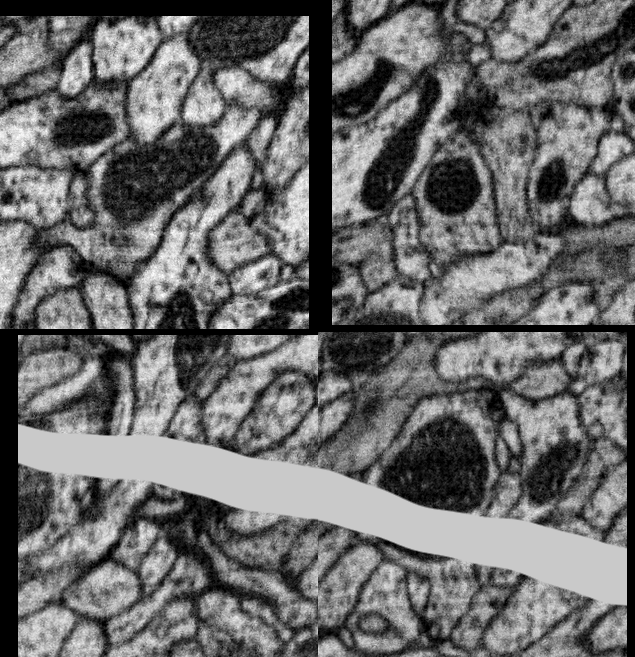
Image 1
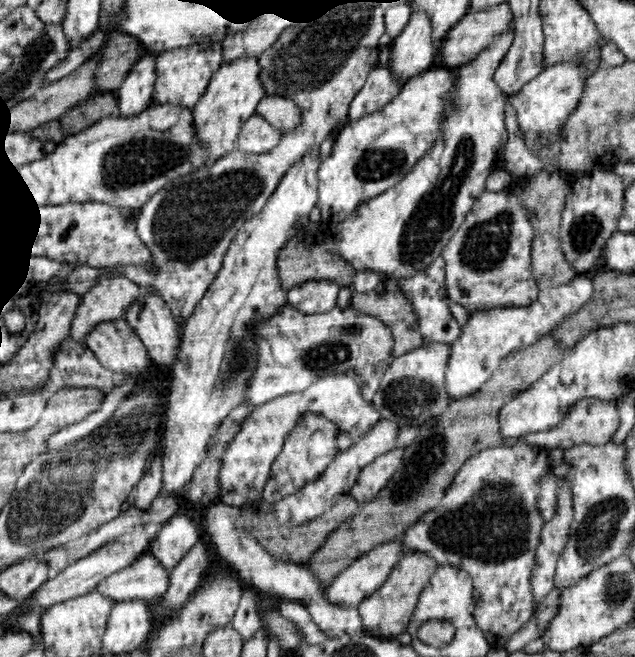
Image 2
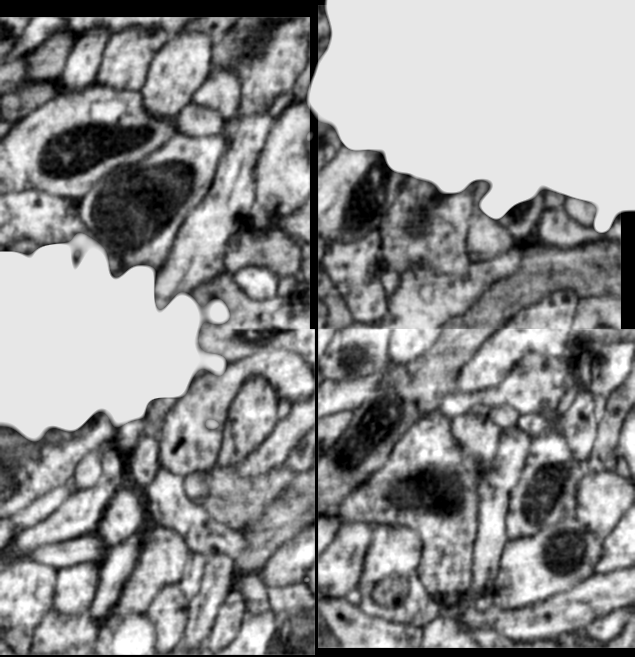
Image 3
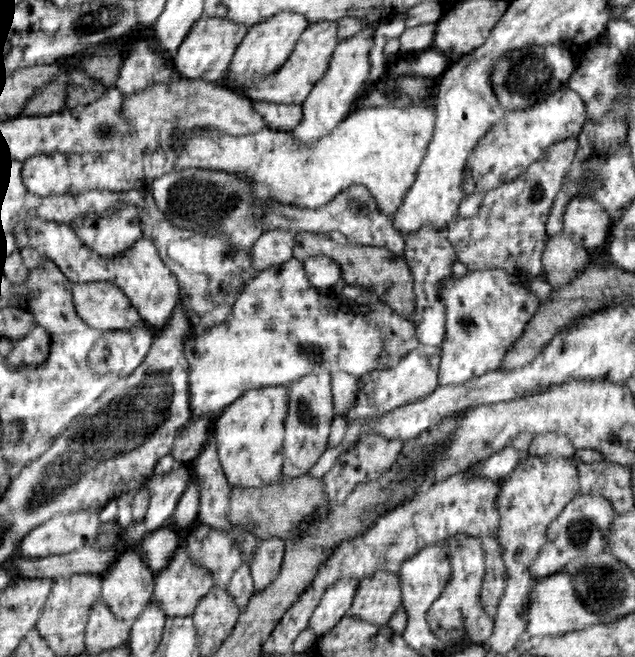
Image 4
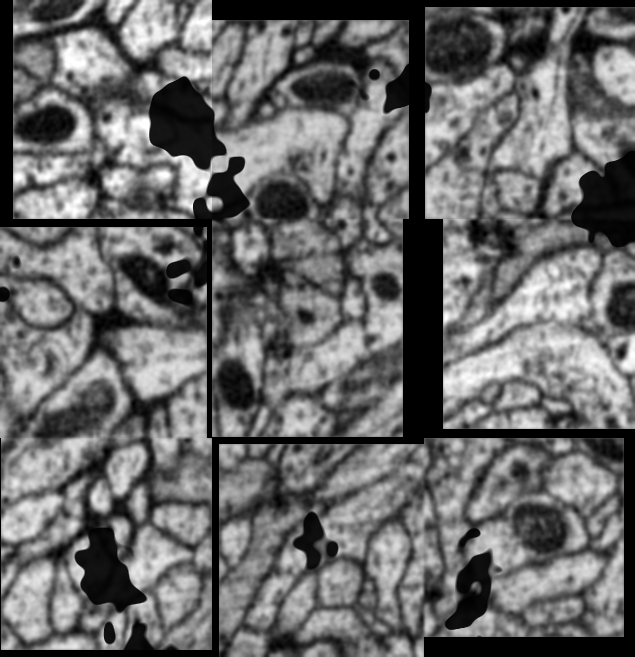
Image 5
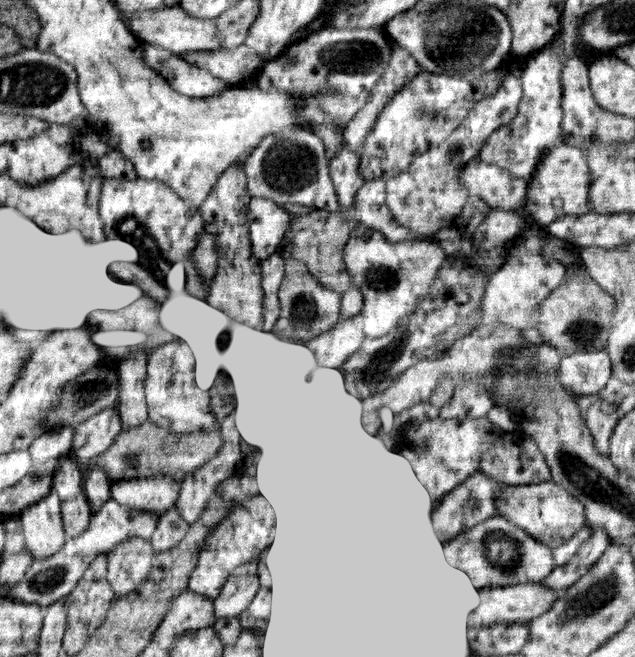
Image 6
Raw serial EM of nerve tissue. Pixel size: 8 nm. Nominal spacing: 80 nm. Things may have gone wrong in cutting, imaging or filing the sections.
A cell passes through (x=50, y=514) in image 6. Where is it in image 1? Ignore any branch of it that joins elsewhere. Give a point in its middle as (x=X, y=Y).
(x=84, y=648)

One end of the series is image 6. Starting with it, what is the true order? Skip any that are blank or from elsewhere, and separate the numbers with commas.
6, 5, 4, 3, 2, 1

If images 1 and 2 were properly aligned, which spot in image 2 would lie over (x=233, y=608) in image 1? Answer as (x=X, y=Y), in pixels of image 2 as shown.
(x=271, y=605)

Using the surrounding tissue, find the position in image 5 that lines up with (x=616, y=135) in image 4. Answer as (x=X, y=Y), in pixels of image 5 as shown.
(x=549, y=103)

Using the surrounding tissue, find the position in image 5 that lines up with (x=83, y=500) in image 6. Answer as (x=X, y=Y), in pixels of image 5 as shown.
(x=125, y=527)

